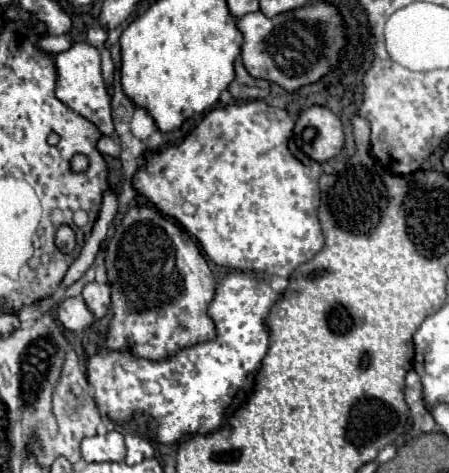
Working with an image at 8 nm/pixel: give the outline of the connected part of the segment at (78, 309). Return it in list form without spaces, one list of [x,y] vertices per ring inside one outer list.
[[[81,296],[67,298],[59,304],[57,308],[57,320],[67,328],[67,330],[87,330],[95,324],[93,312],[87,308],[85,300]]]

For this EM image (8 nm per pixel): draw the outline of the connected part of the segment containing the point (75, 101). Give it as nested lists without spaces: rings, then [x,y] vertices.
[[[75,42],[69,50],[57,54],[55,58],[55,68],[57,68],[57,86],[55,86],[55,96],[67,104],[73,112],[81,114],[89,122],[93,122],[103,134],[113,134],[115,132],[111,116],[111,96],[105,88],[103,76],[101,76],[101,56],[99,50],[87,42]]]

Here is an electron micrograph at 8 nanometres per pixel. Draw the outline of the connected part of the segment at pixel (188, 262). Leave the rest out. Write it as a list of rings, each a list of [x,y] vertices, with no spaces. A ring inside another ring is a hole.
[[[133,206],[127,210],[119,226],[113,230],[107,246],[107,278],[111,282],[111,310],[113,316],[107,326],[105,348],[111,352],[133,352],[143,360],[167,360],[173,352],[189,348],[189,344],[201,344],[213,340],[213,320],[205,308],[213,300],[215,278],[207,266],[207,260],[199,252],[197,242],[173,220],[165,220],[155,208]]]

